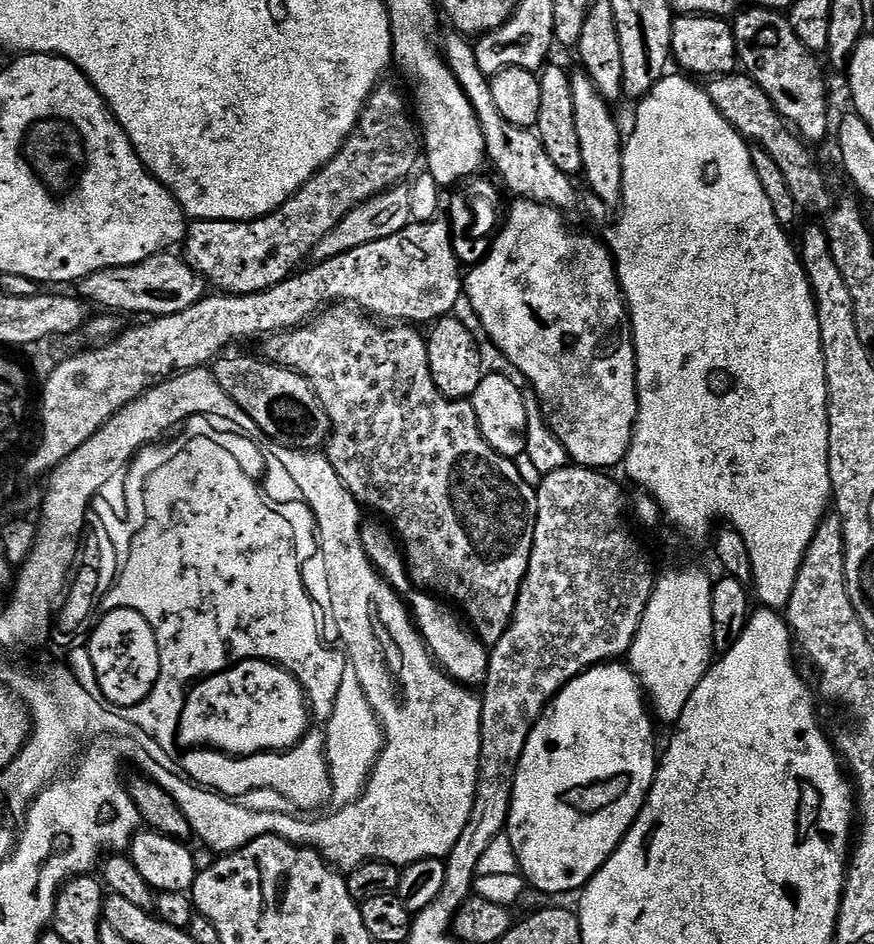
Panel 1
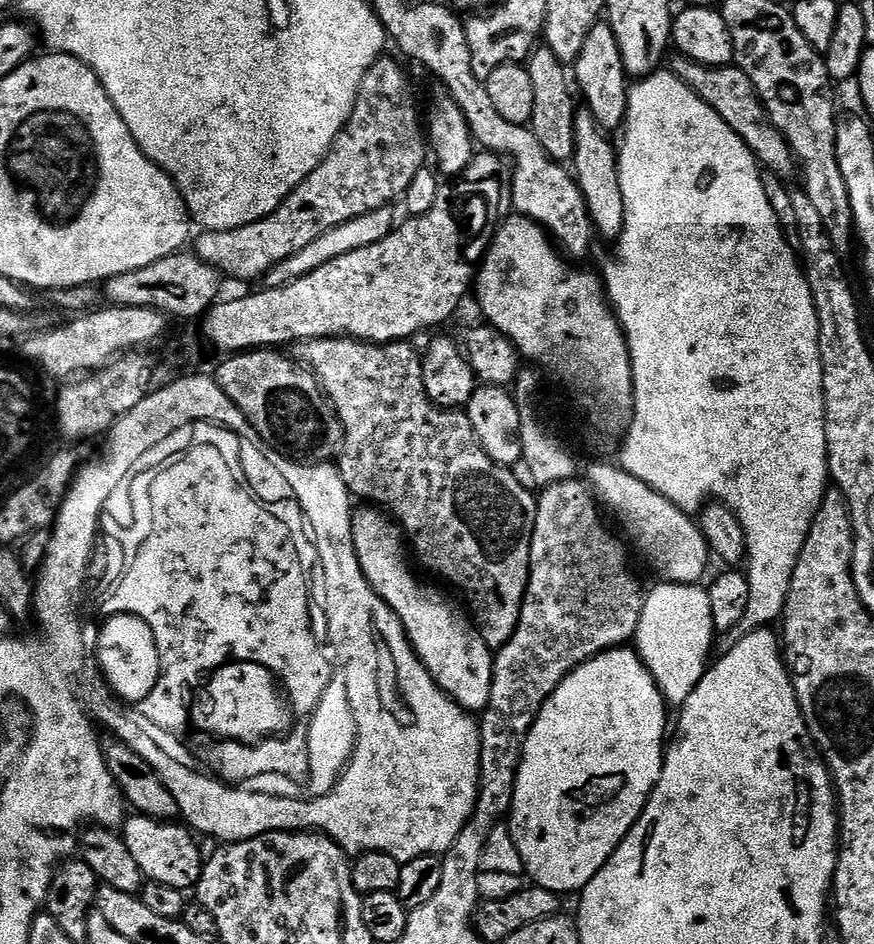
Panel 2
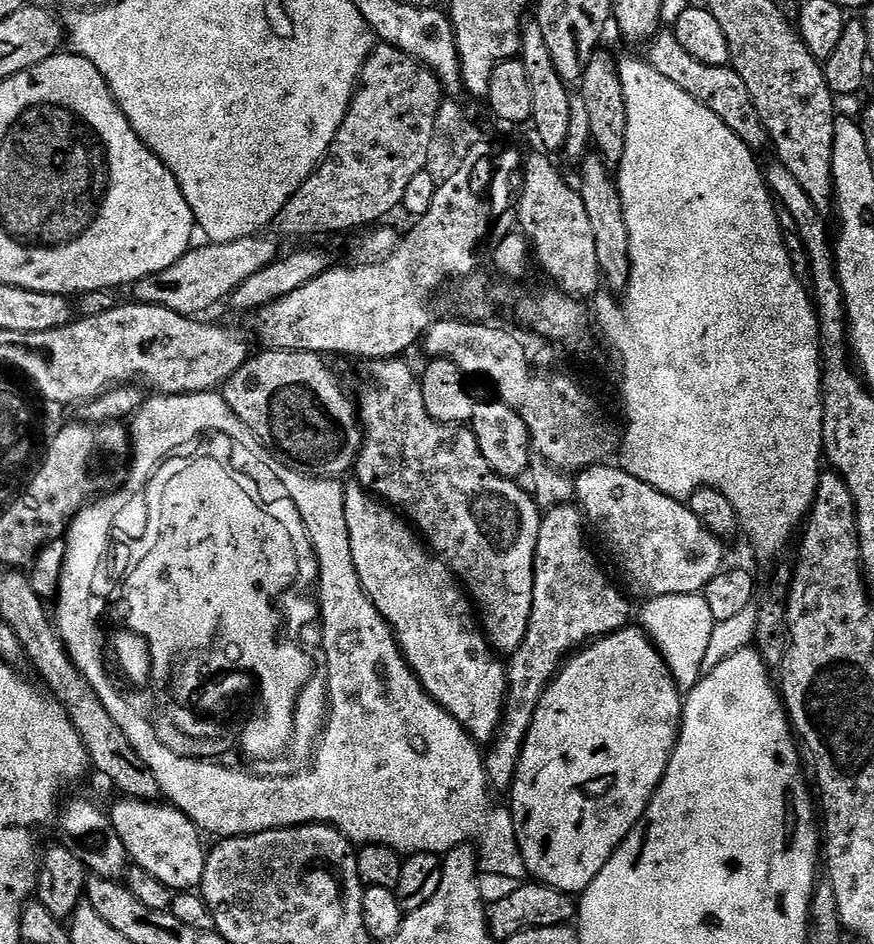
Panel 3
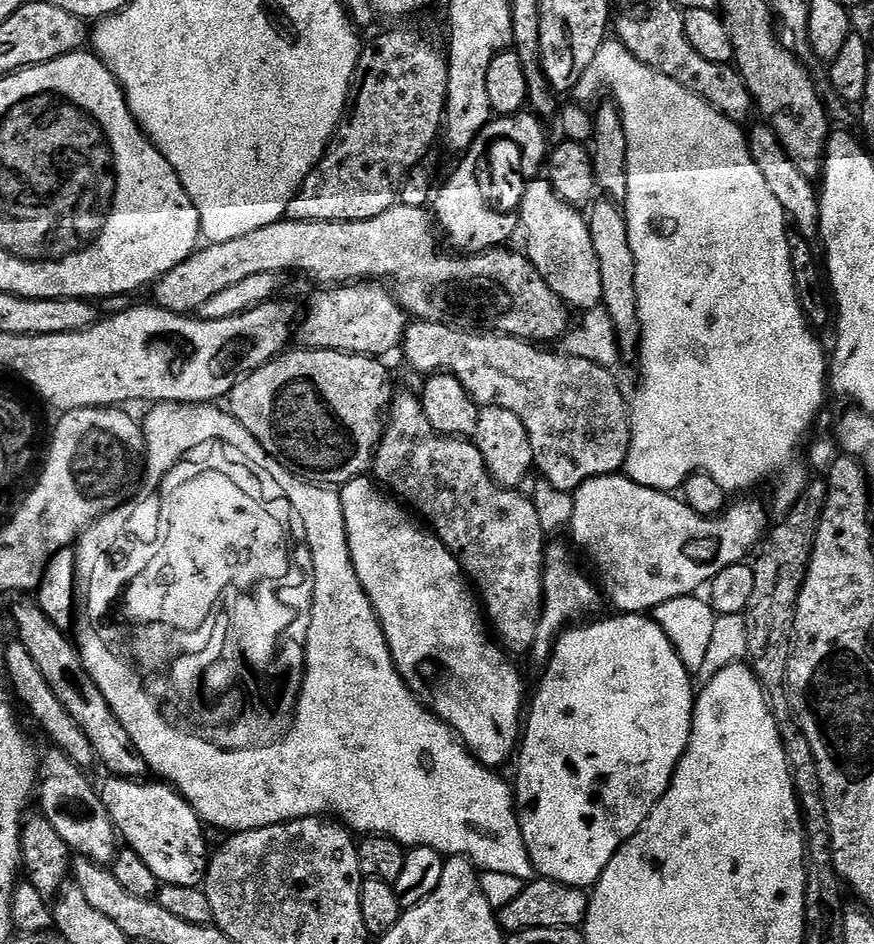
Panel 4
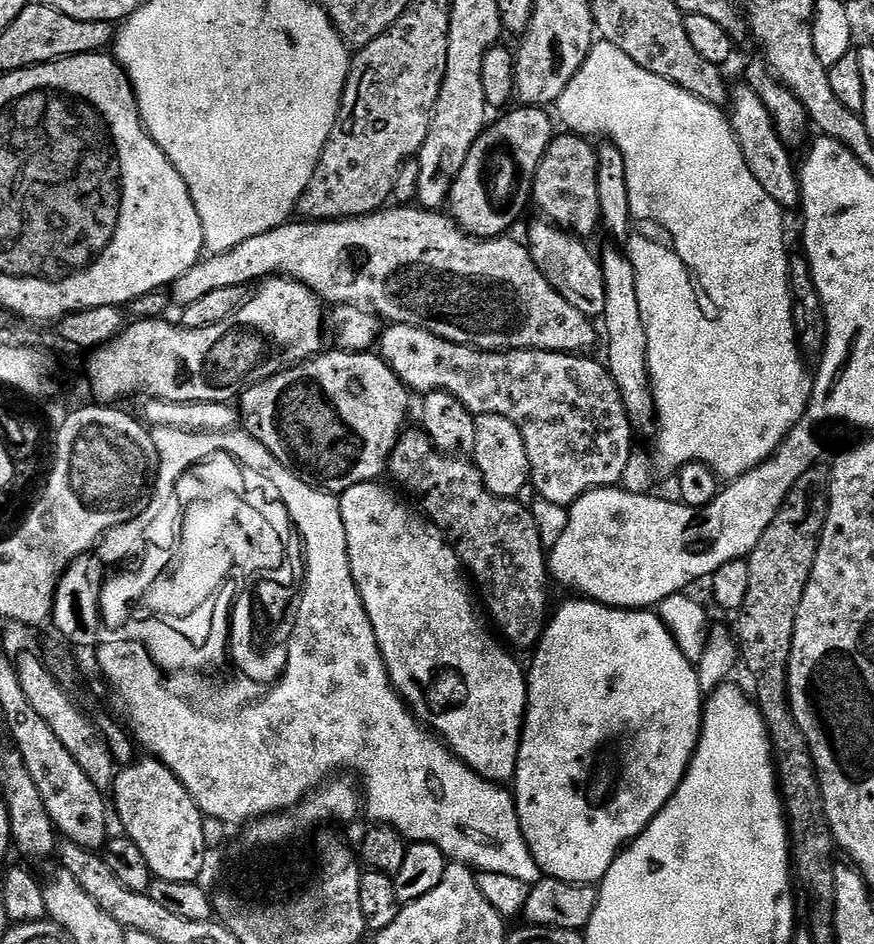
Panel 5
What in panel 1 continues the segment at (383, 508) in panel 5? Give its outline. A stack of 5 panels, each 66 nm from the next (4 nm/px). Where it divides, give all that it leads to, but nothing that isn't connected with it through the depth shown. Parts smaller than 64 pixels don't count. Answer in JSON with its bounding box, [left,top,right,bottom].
[360,523,489,686]

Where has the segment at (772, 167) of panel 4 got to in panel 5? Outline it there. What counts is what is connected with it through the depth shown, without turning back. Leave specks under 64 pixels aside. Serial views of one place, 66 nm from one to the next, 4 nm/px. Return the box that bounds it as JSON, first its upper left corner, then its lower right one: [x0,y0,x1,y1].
[726,82,800,210]

